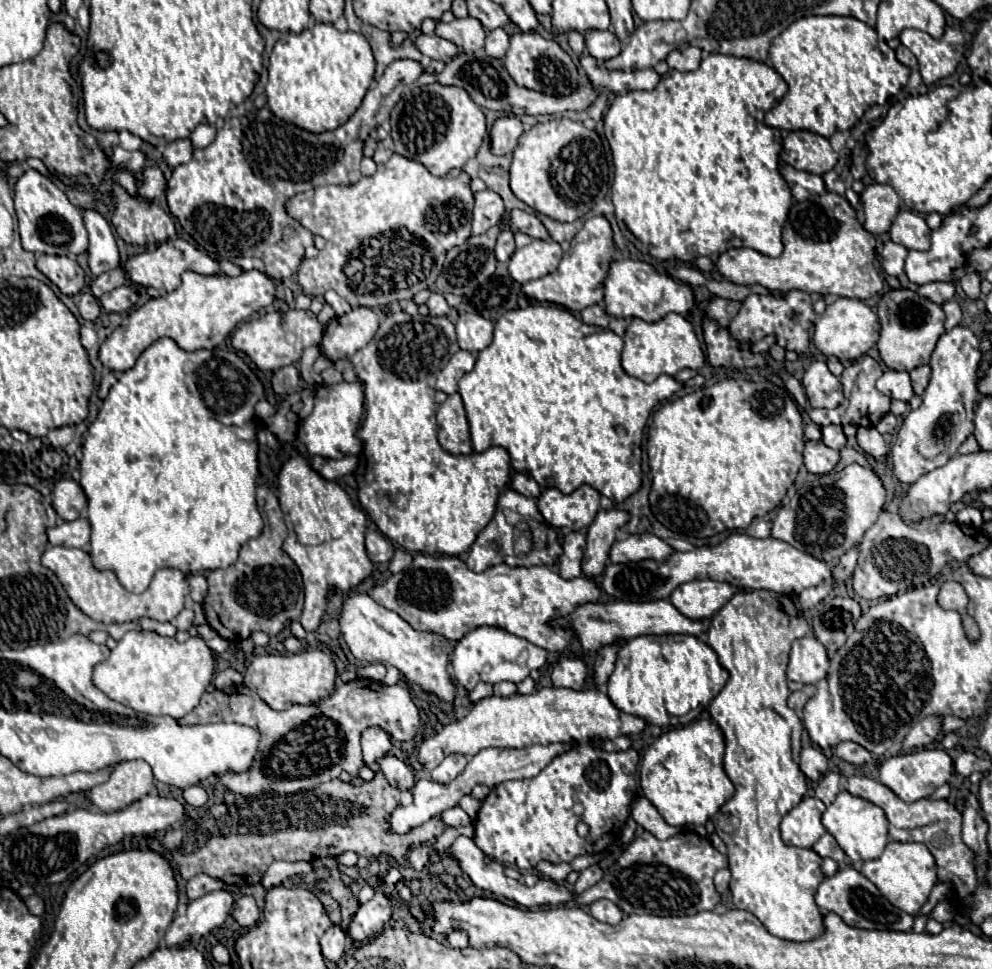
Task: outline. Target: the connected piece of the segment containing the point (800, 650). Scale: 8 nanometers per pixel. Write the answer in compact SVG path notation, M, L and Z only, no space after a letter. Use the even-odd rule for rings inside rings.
M805 636L793 642L787 678L801 684L817 684L827 676L829 658L825 646L815 636Z

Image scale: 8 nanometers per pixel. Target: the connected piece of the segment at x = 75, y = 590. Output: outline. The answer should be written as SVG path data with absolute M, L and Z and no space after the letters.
M49 546L45 550L41 562L43 562L43 566L47 566L49 570L53 570L57 574L65 592L73 600L73 604L77 604L77 608L81 608L89 618L93 618L95 622L101 622L101 624L113 624L113 622L121 624L121 622L129 622L129 620L135 620L141 616L147 616L147 618L153 618L159 622L171 622L185 608L185 598L189 594L187 574L183 574L177 568L157 570L149 588L143 594L133 594L133 592L127 592L119 584L113 570L97 570L93 566L89 552L85 552L85 550L65 548L65 546Z

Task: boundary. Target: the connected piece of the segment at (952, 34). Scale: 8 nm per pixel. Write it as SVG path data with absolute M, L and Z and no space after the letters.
M947 28L941 40L935 40L921 30L903 30L901 44L907 46L919 60L921 78L927 86L951 76L965 50L963 34L953 28Z

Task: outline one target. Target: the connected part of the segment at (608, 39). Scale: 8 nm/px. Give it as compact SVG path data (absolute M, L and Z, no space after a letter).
M585 30L585 46L597 60L611 60L621 52L621 44L609 30Z

